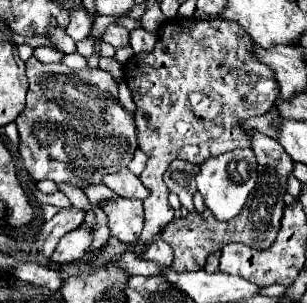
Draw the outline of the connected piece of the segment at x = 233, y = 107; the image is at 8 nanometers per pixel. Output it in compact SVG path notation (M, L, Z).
M197 17L165 19L157 35L155 49L131 57L123 65L123 75L137 105L135 125L139 131L139 149L147 155L147 167L139 179L151 191L151 195L143 201L145 227L133 247L135 255L139 257L147 243L151 243L151 239L173 219L173 209L167 201L169 191L163 183L163 173L167 171L169 163L173 159L185 159L199 165L205 159L221 155L225 151L233 151L237 147L251 147L251 131L241 129L241 121L271 111L271 107L275 105L275 97L279 95L279 85L273 79L275 73L251 55L251 39L247 33L243 33L243 27L225 19Z

